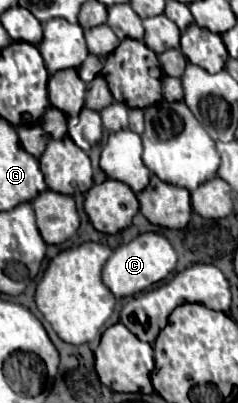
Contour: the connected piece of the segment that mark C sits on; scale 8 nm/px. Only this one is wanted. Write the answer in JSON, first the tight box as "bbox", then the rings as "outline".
{"bbox":[103,232,177,298],"outline":[[[147,232],[139,234],[135,240],[119,246],[113,250],[111,258],[103,266],[103,284],[117,296],[117,298],[127,298],[133,296],[151,284],[157,284],[159,280],[167,278],[177,264],[177,254],[169,240],[157,232]]]}

